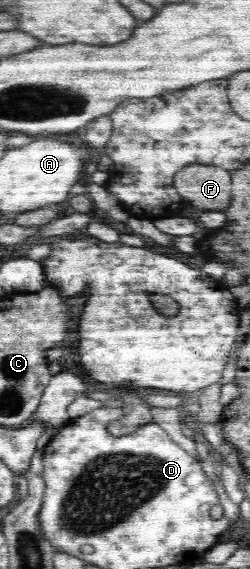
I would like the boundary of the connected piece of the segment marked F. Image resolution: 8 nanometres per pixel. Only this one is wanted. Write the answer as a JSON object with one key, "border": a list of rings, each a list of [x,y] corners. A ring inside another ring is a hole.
{"border":[[[190,164],[174,178],[174,188],[197,211],[226,212],[232,200],[232,175],[222,167]]]}

